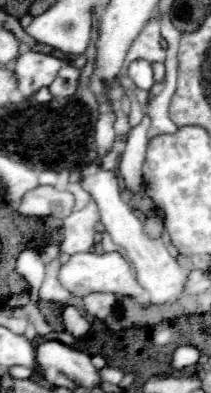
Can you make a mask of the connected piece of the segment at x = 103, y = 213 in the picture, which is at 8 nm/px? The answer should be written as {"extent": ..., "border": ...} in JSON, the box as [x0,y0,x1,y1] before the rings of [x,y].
{"extent":[80,162,186,304],"border":[[[90,162],[90,164],[80,166],[80,184],[92,196],[92,200],[98,204],[100,218],[102,218],[102,224],[104,224],[106,232],[110,234],[114,244],[120,246],[126,252],[128,260],[132,262],[132,266],[136,270],[136,276],[138,276],[138,284],[146,290],[146,298],[144,300],[148,300],[150,304],[166,304],[166,302],[178,300],[184,294],[186,274],[178,266],[176,258],[168,252],[164,240],[162,238],[150,238],[144,232],[144,226],[136,218],[132,208],[122,200],[116,172],[114,170],[106,170],[102,166],[102,162],[100,164]]]}

